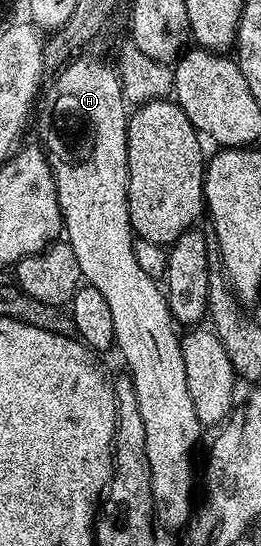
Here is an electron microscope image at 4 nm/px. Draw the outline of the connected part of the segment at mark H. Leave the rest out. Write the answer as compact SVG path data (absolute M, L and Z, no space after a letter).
M77 58L72 60L70 63L64 65L63 68L59 69L55 73L56 76L52 80L52 85L48 88L48 100L41 99L38 104L38 112L40 108L40 117L36 120L36 132L40 135L39 143L42 145L44 150L44 155L48 158L48 164L52 168L52 173L56 179L56 193L58 194L58 202L60 203L60 214L62 217L62 228L66 233L66 242L74 250L74 258L78 258L78 266L80 267L80 275L83 277L87 283L93 284L100 293L102 293L102 298L106 298L106 303L110 305L110 315L114 317L114 334L116 335L115 347L120 348L120 352L124 355L124 360L128 363L128 368L126 368L127 375L132 377L132 385L134 386L134 394L138 398L138 410L142 413L142 422L144 423L146 430L146 455L150 462L150 486L153 488L153 502L155 504L155 519L160 520L173 520L174 523L180 524L179 526L187 525L193 511L194 511L194 500L192 504L192 451L196 448L196 443L200 440L200 431L202 431L202 425L198 414L194 414L194 402L190 398L190 390L186 390L186 362L182 362L182 350L180 349L180 336L178 335L177 325L174 323L170 310L168 309L168 298L167 295L162 291L161 285L157 283L155 279L152 279L150 274L142 270L142 267L138 264L138 258L135 257L135 246L134 233L132 230L132 223L130 222L130 214L128 213L128 117L130 115L129 105L124 99L124 91L120 88L120 77L116 75L115 71L111 67L104 68L104 64L100 60L83 60L83 58Z

